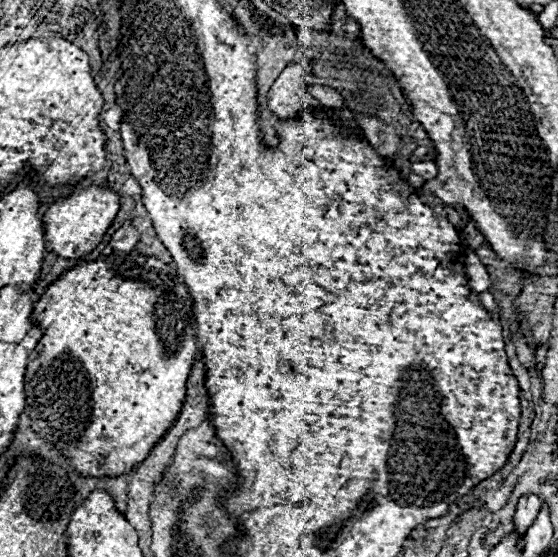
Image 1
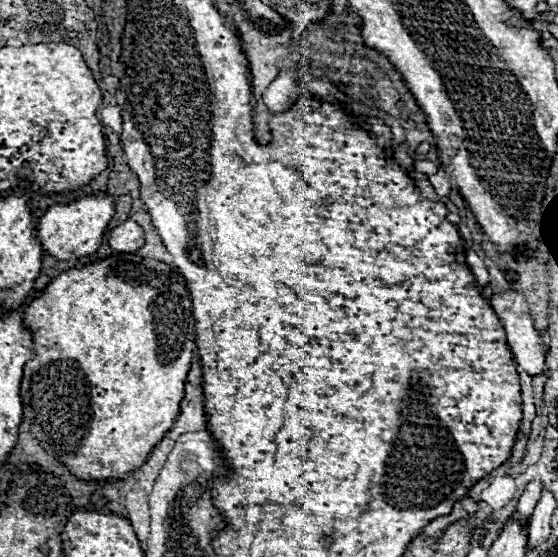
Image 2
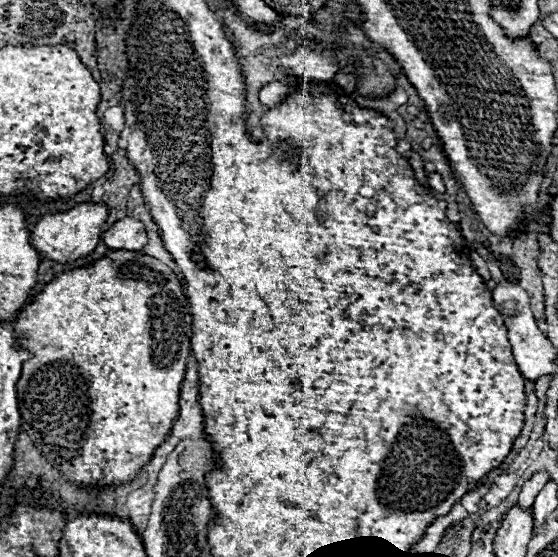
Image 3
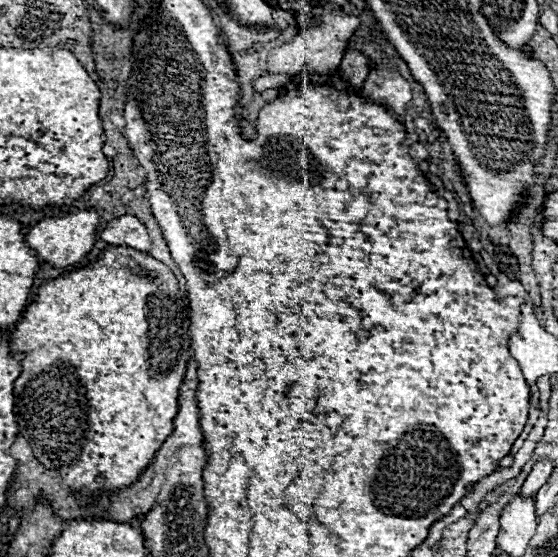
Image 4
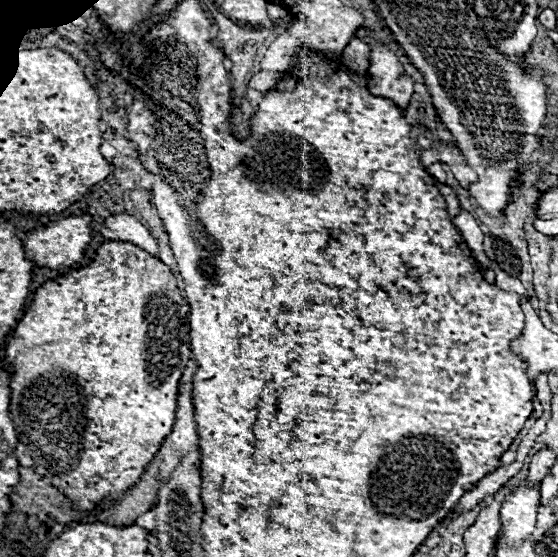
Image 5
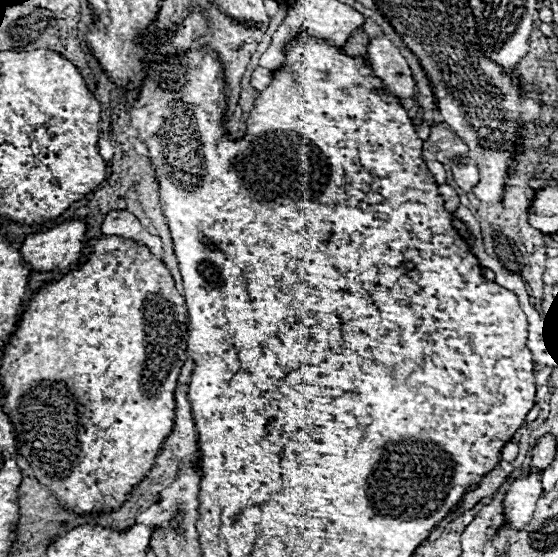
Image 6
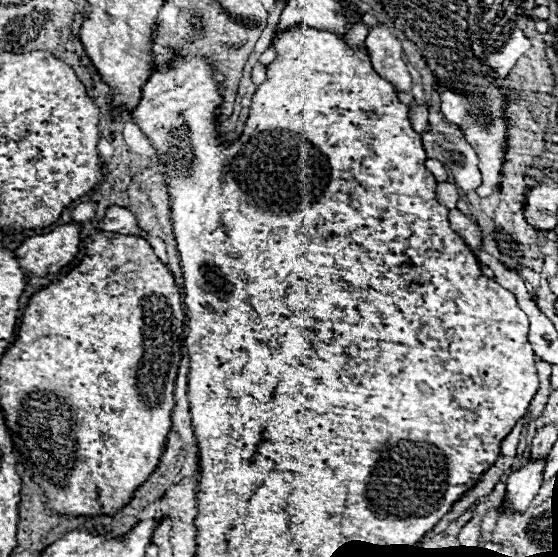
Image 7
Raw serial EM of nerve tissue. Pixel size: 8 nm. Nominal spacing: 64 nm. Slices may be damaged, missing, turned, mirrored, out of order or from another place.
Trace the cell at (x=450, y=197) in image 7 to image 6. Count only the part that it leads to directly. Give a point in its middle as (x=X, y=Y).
(x=451, y=202)

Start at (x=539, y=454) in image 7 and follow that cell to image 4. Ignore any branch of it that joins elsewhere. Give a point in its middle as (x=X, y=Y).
(x=541, y=473)

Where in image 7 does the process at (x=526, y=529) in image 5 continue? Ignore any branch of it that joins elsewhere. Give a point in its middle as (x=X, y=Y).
(x=524, y=486)

